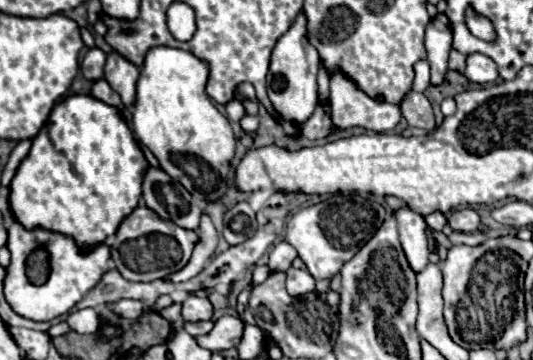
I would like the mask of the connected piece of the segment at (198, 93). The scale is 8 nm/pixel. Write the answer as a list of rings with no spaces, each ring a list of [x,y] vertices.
[[[154,46],[140,66],[136,102],[130,108],[136,138],[158,158],[162,170],[200,202],[214,202],[224,196],[230,160],[236,150],[228,118],[222,116],[210,96],[206,96],[208,74],[210,66],[206,60],[192,52]]]

